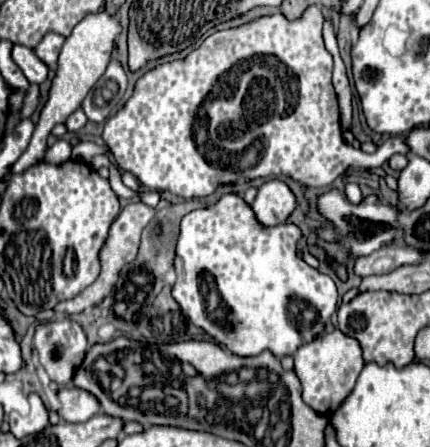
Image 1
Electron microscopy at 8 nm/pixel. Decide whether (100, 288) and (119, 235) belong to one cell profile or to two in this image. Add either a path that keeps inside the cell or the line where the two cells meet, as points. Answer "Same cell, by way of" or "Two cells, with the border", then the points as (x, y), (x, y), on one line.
Same cell, by way of (110, 263)

